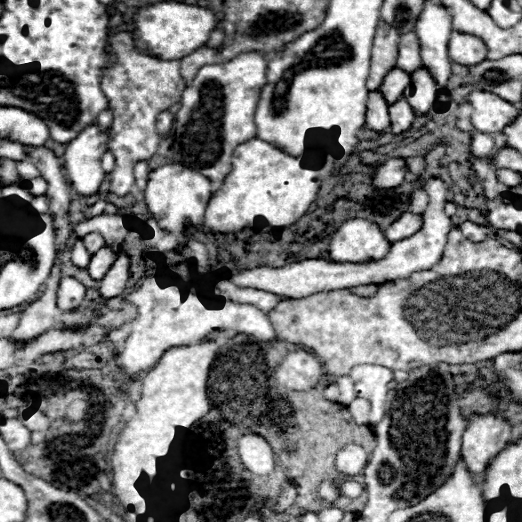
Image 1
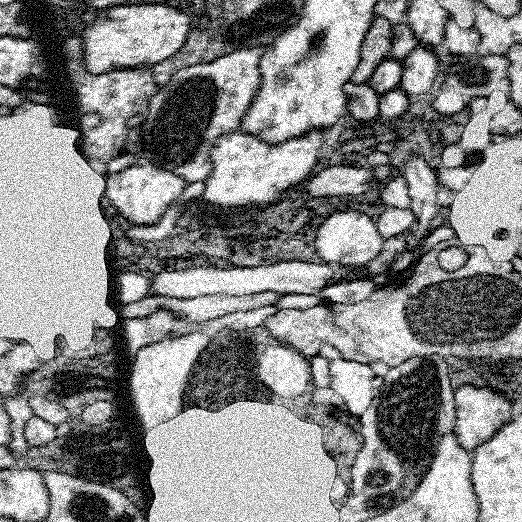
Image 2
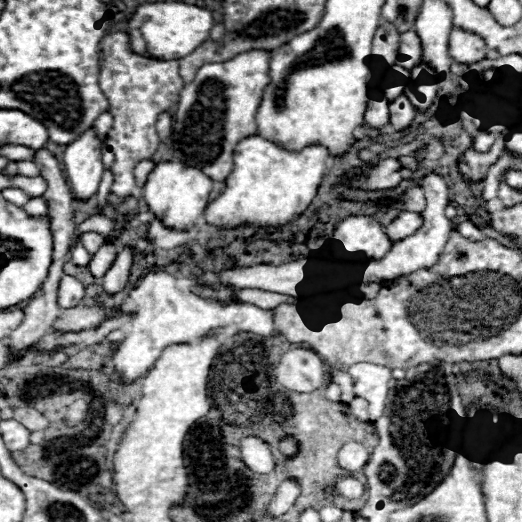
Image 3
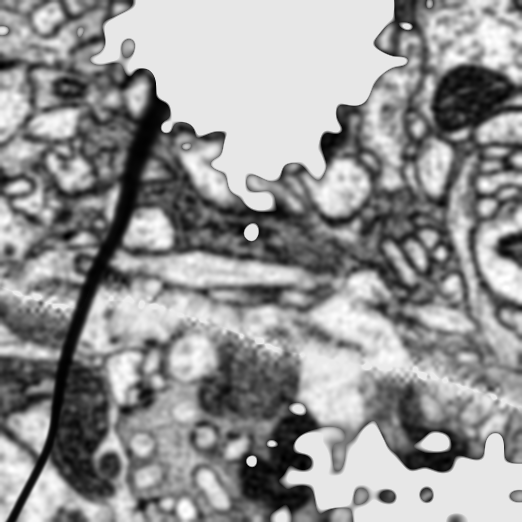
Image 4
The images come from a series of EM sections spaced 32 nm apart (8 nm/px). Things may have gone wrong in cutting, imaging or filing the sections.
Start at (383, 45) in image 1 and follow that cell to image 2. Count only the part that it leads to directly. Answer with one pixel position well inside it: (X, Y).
(375, 47)

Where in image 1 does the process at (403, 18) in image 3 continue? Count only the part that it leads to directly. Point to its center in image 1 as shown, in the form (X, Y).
(403, 6)

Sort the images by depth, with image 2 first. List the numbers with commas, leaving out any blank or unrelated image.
2, 4, 3, 1

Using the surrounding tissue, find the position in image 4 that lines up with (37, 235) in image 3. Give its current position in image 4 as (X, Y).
(484, 233)

